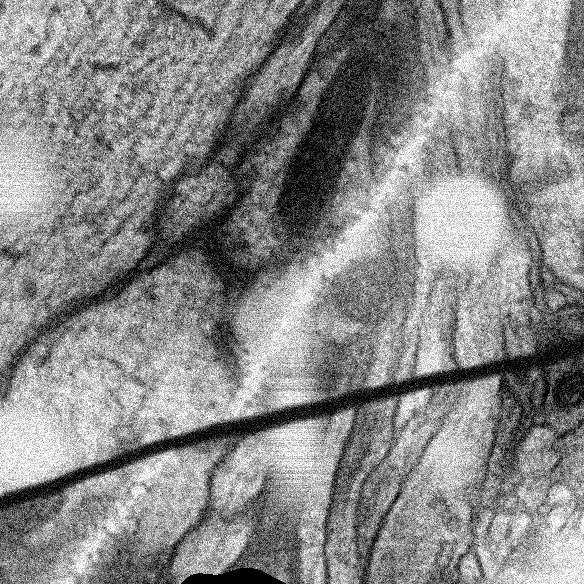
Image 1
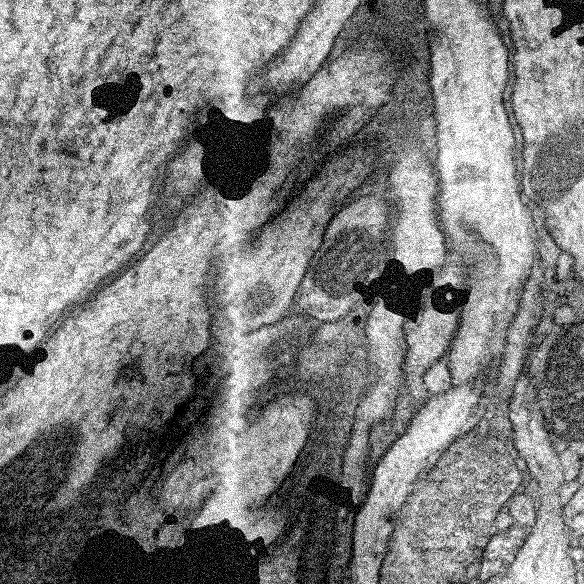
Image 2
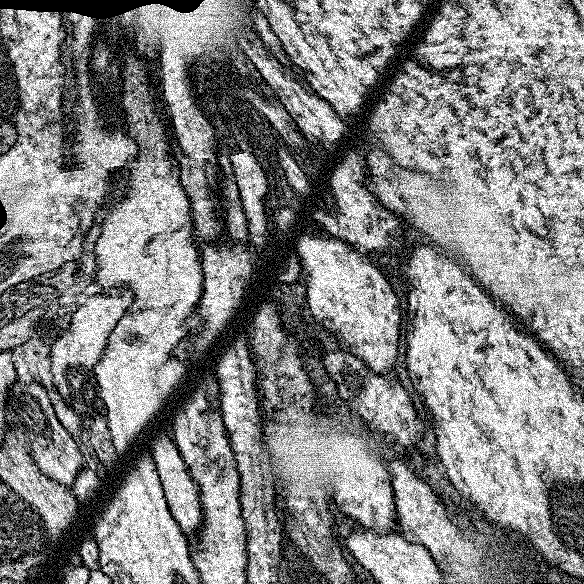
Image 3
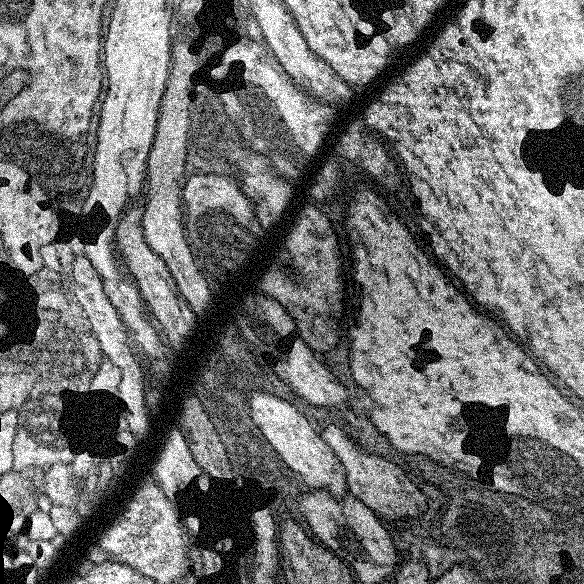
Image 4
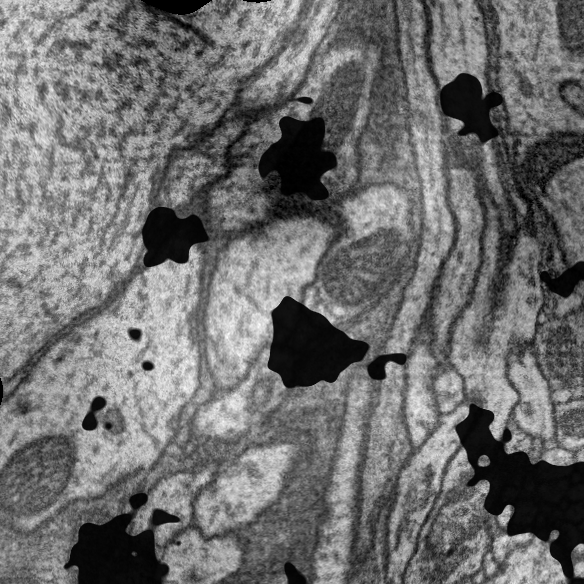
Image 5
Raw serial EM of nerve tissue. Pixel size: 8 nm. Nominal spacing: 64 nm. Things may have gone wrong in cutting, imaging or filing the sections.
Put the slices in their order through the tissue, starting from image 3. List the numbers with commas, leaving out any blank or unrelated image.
3, 1, 5, 4, 2

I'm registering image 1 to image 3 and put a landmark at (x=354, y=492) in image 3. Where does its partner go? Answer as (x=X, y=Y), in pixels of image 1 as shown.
(x=243, y=489)

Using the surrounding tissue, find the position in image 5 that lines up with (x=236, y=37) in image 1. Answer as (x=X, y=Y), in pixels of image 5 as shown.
(x=234, y=47)

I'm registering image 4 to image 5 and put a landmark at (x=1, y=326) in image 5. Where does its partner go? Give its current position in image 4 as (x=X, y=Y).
(x=583, y=338)

